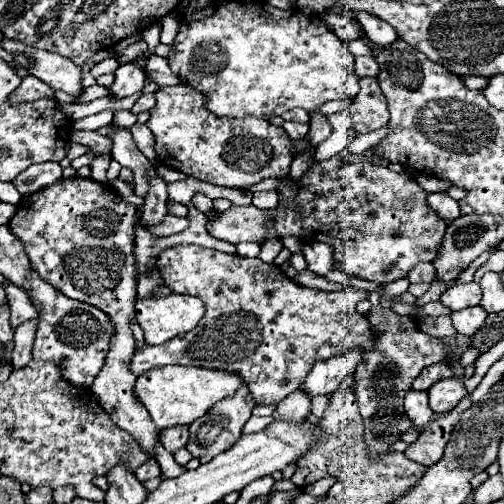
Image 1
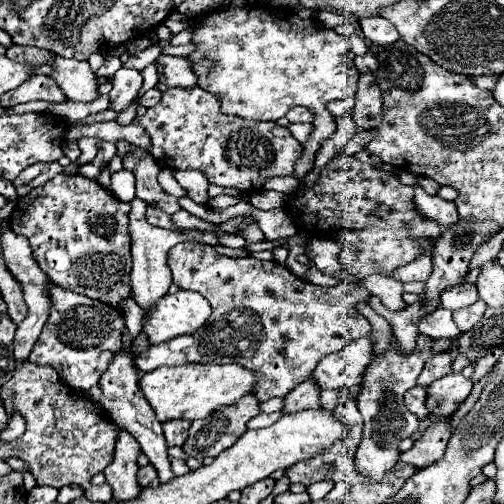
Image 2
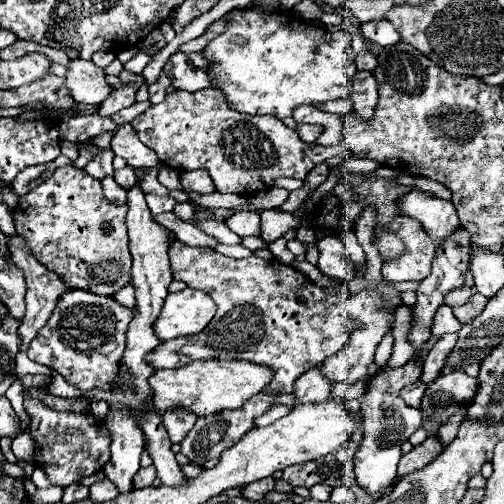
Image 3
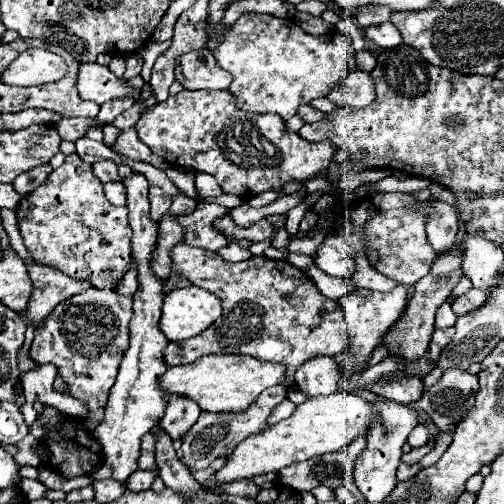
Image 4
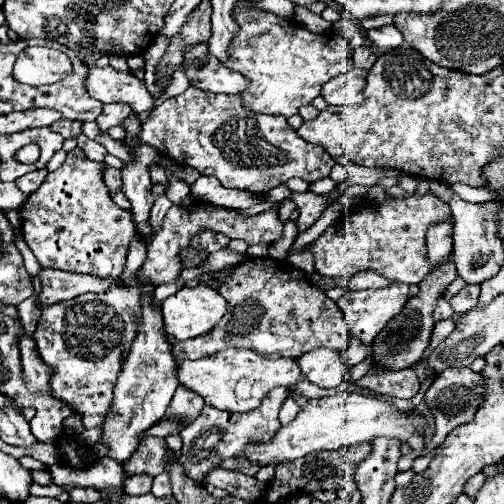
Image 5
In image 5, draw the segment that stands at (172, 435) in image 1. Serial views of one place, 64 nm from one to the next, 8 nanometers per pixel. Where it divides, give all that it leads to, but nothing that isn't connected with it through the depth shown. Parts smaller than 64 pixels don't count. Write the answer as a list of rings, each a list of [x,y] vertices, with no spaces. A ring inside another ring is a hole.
[[[178,386],[166,416],[188,416],[188,420],[192,422],[202,408],[204,408],[204,398],[200,398],[196,392],[192,392],[186,386]]]

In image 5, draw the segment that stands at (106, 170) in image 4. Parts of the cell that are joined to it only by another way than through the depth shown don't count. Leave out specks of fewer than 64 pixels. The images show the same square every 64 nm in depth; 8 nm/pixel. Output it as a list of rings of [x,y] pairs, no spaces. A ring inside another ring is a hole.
[[[106,168],[104,172],[104,180],[110,192],[118,192],[122,188],[122,178],[120,178],[120,170],[118,168]]]

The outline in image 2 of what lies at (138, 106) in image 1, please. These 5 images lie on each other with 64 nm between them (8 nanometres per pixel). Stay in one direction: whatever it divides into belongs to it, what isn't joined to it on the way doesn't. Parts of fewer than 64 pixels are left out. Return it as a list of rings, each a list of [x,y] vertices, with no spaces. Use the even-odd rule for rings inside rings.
[[[154,86],[154,88],[150,88],[148,92],[144,92],[144,96],[140,98],[140,104],[142,104],[142,106],[156,106],[156,104],[160,102],[160,98],[162,98],[162,92]]]

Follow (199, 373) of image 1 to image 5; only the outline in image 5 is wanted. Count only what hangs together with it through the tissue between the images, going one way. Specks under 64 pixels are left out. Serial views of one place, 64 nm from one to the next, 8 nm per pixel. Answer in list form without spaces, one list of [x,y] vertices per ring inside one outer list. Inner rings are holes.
[[[228,348],[224,352],[198,358],[198,360],[184,360],[178,364],[178,380],[180,384],[196,390],[208,406],[232,412],[250,412],[254,410],[272,388],[276,386],[292,386],[300,382],[302,370],[296,358],[268,358],[254,350],[244,348]]]

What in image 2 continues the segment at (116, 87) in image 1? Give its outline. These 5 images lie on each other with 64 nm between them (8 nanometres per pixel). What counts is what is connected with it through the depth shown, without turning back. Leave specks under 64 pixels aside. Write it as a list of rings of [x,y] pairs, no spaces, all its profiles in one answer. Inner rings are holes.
[[[120,68],[114,74],[114,88],[110,90],[110,110],[126,110],[142,88],[142,76],[138,70]]]

